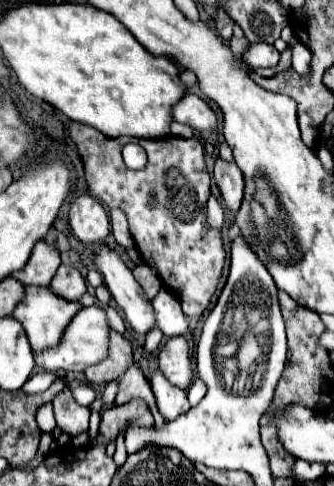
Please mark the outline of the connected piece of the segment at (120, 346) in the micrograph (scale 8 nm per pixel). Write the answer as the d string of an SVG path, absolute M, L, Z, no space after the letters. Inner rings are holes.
M112 329L108 343L108 357L96 365L90 365L90 369L84 371L84 375L94 385L102 385L102 383L106 385L118 379L128 369L130 363L132 363L130 341Z

